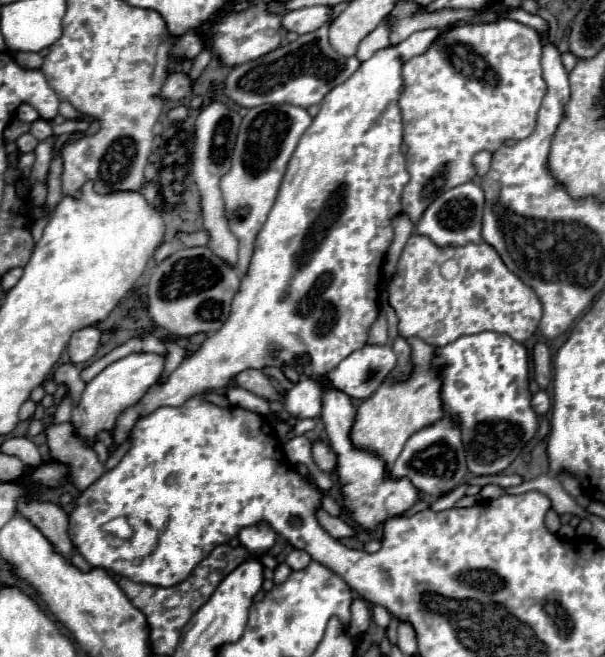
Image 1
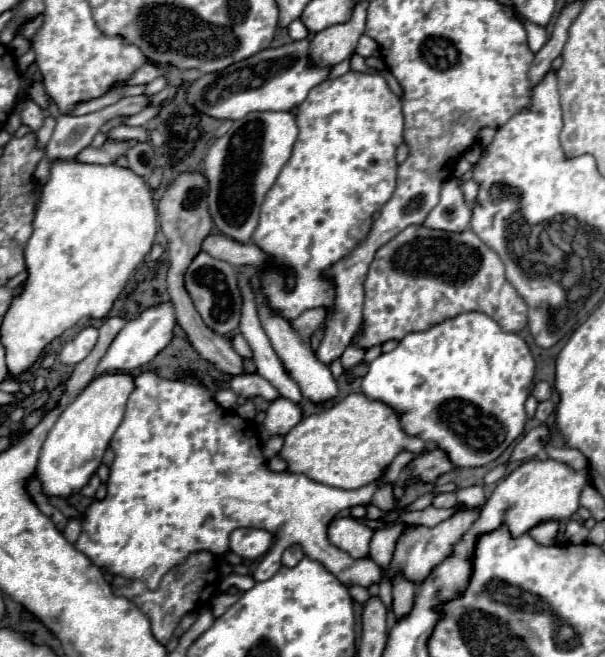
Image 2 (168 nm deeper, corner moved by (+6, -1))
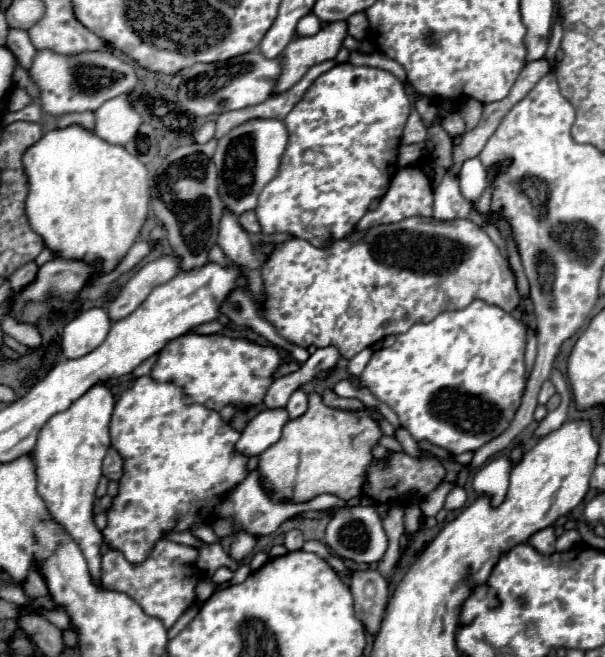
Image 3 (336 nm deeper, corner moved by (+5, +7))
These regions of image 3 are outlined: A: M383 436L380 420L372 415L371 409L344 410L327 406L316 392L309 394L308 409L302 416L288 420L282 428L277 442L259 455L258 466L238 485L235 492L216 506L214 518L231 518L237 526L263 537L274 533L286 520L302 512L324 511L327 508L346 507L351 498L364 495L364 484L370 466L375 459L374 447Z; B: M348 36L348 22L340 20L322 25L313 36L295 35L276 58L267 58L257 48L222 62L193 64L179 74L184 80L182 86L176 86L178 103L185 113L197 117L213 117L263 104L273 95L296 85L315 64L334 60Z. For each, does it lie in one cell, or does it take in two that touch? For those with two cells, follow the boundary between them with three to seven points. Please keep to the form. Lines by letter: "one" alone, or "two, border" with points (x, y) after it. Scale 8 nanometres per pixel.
A: two, border (257, 466), (258, 481), (273, 501), (303, 501), (326, 492), (334, 494), (345, 501)
B: two, border (281, 56), (281, 71), (273, 87), (275, 93)

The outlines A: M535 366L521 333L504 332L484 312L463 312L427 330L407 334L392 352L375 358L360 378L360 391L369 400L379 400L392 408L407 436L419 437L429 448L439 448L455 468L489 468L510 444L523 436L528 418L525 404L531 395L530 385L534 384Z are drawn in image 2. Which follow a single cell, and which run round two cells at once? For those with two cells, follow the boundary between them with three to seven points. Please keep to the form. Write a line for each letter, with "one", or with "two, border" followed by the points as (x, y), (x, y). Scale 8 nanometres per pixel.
A: one

